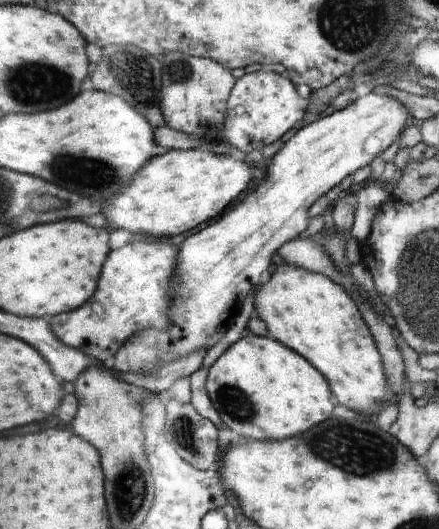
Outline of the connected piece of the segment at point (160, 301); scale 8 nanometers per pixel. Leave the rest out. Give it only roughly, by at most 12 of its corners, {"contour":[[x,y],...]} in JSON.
{"contour":[[174,240],[114,249],[86,308],[47,317],[56,338],[109,364],[162,330]]}

